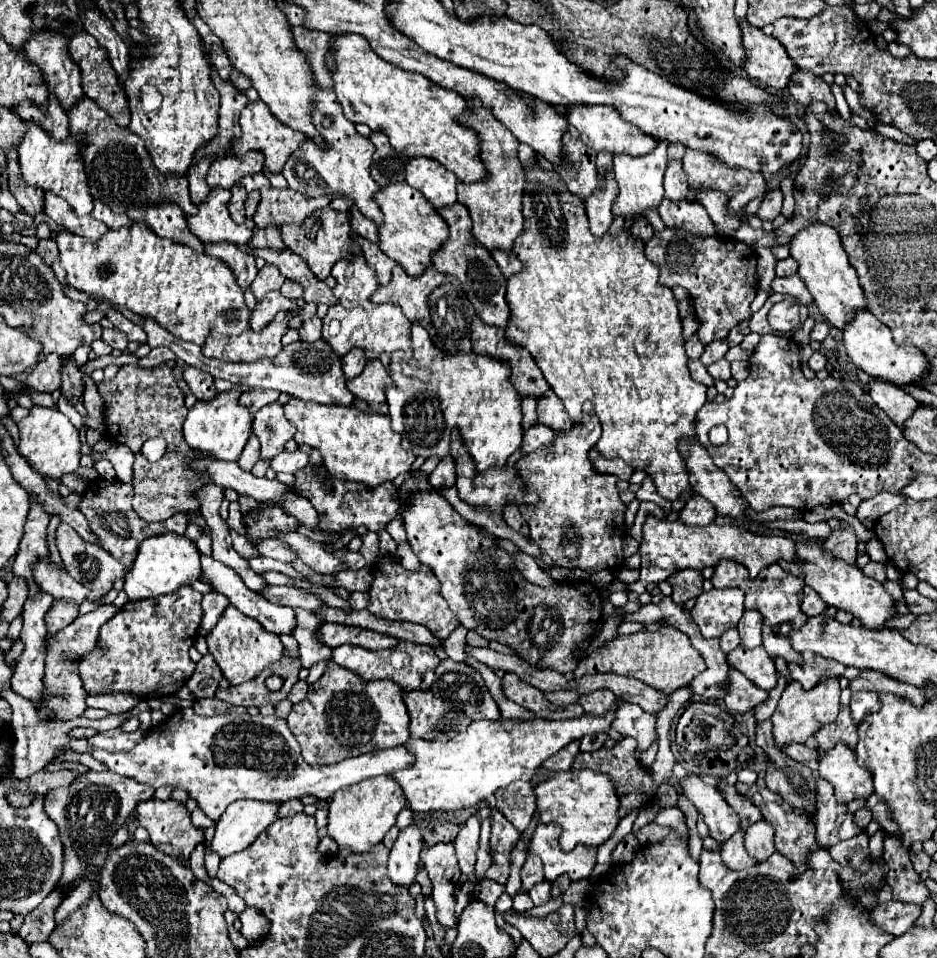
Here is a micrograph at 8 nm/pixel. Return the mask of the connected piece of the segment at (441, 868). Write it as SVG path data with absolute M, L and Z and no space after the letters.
M424 845L420 853L420 861L424 863L428 877L432 881L432 901L436 905L438 923L444 929L456 927L454 917L454 889L460 879L460 867L454 853L454 845Z

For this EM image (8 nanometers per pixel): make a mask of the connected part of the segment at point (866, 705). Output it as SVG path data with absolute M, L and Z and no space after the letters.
M858 691L852 695L850 709L852 709L852 717L856 721L860 721L868 711L878 711L878 707L880 707L880 701L878 701L876 693L872 693L872 691Z

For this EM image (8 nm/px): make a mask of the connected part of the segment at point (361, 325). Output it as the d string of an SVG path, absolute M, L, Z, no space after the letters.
M362 255L342 259L340 263L336 263L336 269L332 269L332 275L338 281L338 285L334 287L338 305L332 305L328 309L328 315L324 317L322 337L330 341L332 349L340 357L344 357L352 347L362 347L366 351L366 357L370 359L376 359L380 353L410 349L412 323L404 317L402 309L398 309L398 305L374 305L370 301L370 295L378 287L378 281L374 277L374 269Z

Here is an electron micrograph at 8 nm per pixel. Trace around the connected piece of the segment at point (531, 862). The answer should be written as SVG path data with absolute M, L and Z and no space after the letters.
M528 853L526 863L522 867L522 887L524 887L524 891L530 891L542 879L544 879L544 873L542 873L542 861L540 861L540 857Z

